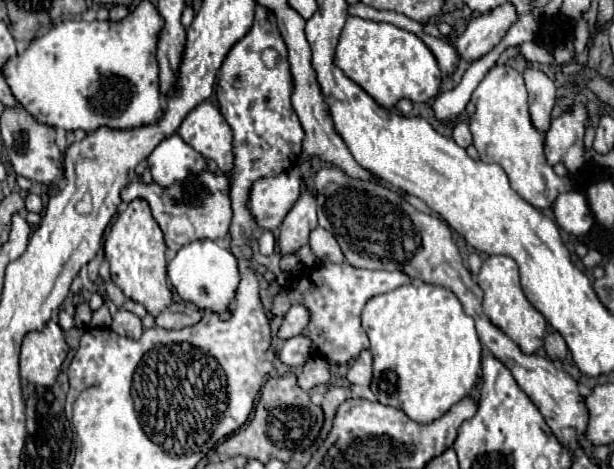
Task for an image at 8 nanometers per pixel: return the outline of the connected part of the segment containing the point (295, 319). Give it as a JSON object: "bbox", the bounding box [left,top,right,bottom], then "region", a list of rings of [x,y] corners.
{"bbox":[279,304,311,340],"region":[[[293,304],[283,318],[283,324],[279,328],[279,338],[287,340],[291,336],[301,334],[301,330],[309,324],[309,320],[311,320],[311,312],[303,304]]]}

